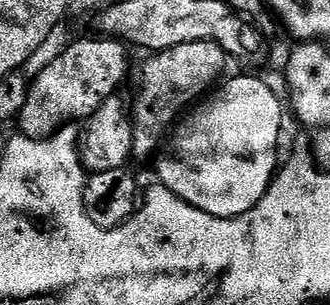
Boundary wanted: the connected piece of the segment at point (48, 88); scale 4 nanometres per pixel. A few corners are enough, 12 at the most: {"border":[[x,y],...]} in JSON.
{"border":[[70,41],[19,119],[44,140],[88,120],[129,74],[126,43]]}

